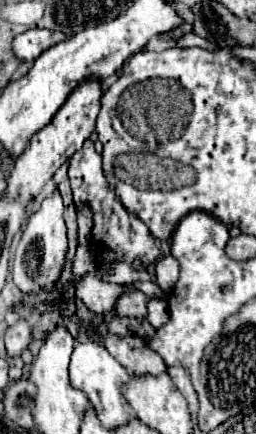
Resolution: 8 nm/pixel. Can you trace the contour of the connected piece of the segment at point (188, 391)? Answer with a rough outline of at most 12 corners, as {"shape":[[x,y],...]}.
{"shape":[[170,367],[168,375],[178,391],[186,397],[192,417],[198,401],[188,369]]}

